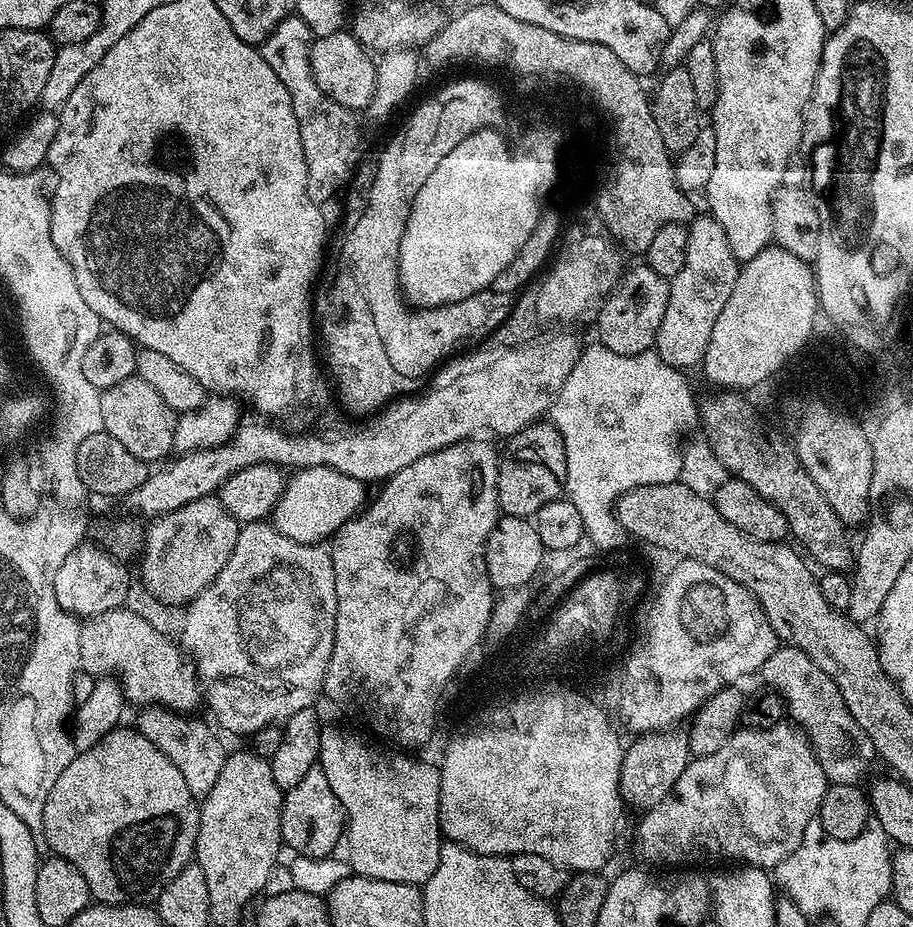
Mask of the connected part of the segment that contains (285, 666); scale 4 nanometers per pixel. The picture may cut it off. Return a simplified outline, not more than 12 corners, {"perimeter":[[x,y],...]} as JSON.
{"perimeter":[[245,524],[187,605],[206,708],[254,734],[321,699],[332,553]]}

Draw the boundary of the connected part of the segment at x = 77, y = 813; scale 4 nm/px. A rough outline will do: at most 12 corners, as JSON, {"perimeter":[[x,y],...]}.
{"perimeter":[[117,726],[58,774],[45,845],[102,904],[159,900],[200,804]]}

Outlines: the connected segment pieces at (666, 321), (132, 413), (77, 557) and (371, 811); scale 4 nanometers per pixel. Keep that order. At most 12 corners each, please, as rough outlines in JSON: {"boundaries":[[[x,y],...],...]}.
{"boundaries":[[[711,214],[687,225],[654,351],[701,363],[741,265]],[[138,375],[103,389],[104,431],[134,458],[173,455],[178,414]],[[92,542],[54,574],[77,618],[125,607],[128,568]],[[321,727],[351,871],[438,870],[440,770]]]}

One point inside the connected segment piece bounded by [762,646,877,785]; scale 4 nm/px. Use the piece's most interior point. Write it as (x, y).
(811, 700)

